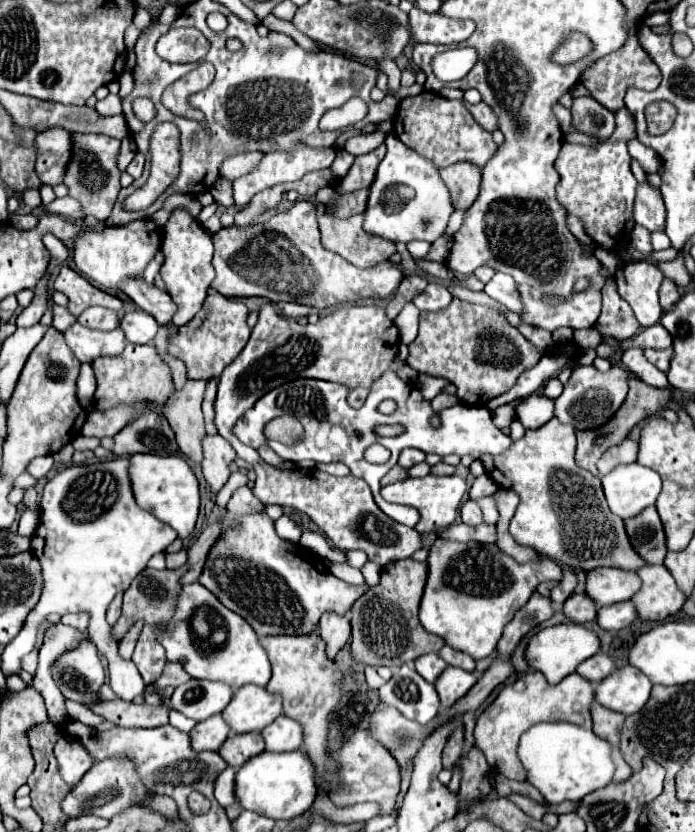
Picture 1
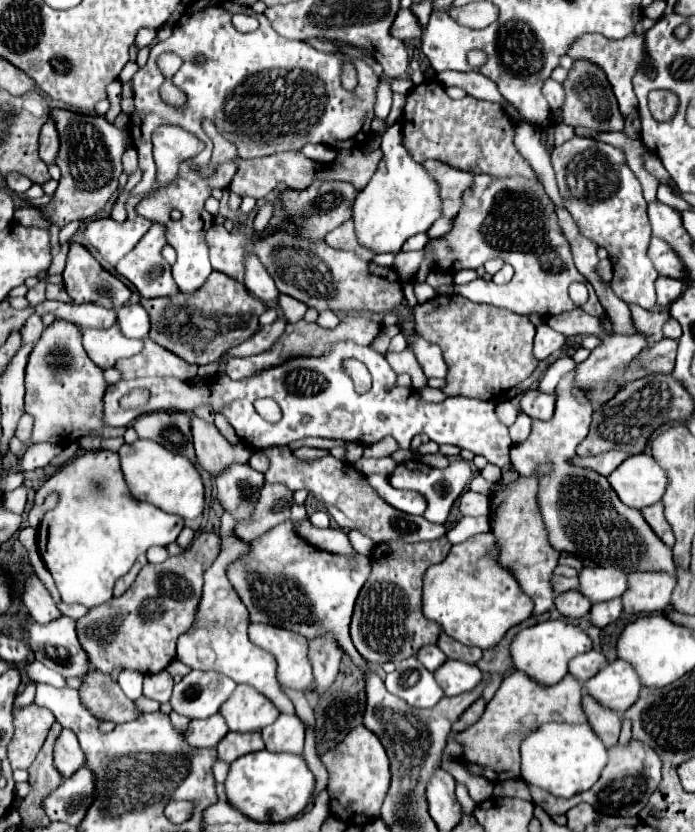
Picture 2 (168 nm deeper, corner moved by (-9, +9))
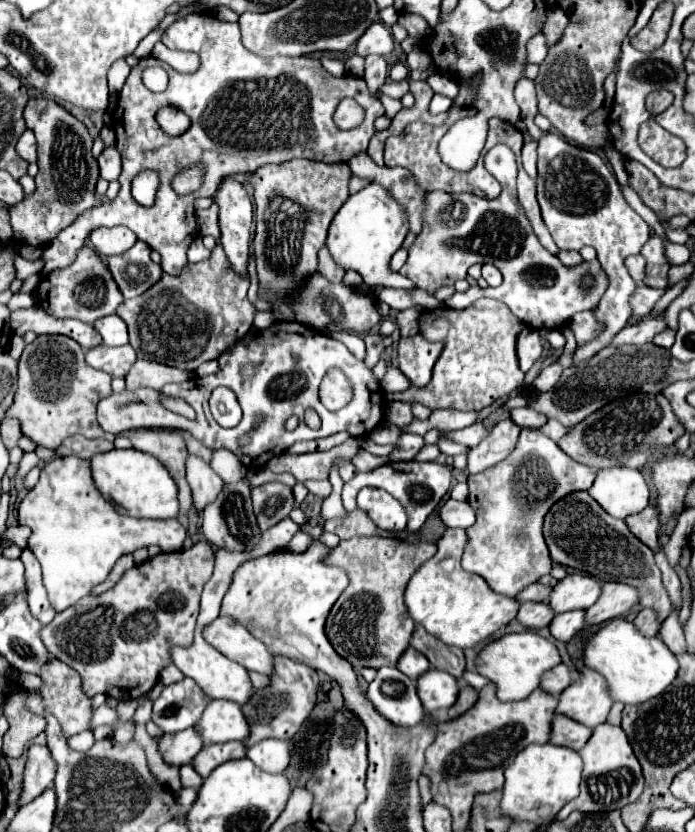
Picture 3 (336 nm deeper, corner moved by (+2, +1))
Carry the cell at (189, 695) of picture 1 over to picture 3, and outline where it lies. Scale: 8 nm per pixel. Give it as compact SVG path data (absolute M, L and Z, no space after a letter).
M183 678L181 682L165 686L153 702L151 720L167 734L181 732L197 724L209 702L211 698L207 698L191 678Z

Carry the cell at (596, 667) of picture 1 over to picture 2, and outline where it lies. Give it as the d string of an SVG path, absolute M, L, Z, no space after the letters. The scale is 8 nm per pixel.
M590 650L586 654L580 654L576 658L570 660L570 674L574 678L578 678L580 682L586 682L588 678L592 678L594 674L598 674L598 670L608 664L606 656L600 650Z

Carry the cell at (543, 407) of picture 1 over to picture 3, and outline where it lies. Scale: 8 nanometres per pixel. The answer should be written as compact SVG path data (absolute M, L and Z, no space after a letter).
M515 408L511 410L511 420L519 426L519 428L541 428L547 418L543 414L539 414L537 410L531 410L531 408Z

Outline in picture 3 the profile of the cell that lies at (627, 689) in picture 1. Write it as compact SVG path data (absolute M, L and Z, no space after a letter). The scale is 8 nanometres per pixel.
M583 668L577 682L571 682L561 694L555 708L557 714L563 714L583 726L599 726L607 720L613 702L607 698L603 678L593 670Z

